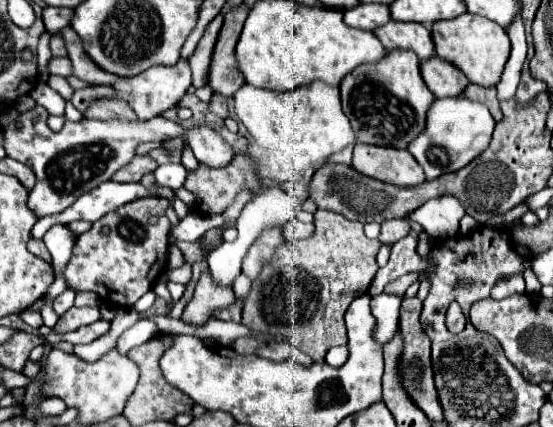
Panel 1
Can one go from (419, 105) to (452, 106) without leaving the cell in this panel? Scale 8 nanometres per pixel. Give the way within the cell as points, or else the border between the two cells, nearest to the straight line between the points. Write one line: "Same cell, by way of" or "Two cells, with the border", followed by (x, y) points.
Two cells, with the border (408, 150), (409, 143), (414, 138), (417, 138), (418, 134), (422, 133), (422, 130), (425, 130), (427, 113), (430, 106), (436, 101), (436, 98)

